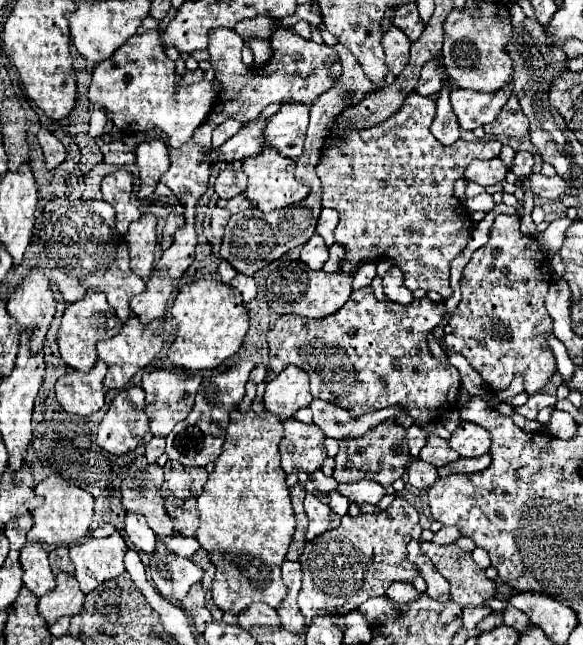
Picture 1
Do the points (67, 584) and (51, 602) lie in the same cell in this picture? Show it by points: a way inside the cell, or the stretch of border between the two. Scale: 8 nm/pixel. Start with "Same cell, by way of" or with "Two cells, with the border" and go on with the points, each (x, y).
Same cell, by way of (63, 596)

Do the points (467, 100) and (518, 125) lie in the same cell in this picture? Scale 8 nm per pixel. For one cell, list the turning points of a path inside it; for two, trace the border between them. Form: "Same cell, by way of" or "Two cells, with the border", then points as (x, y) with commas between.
Two cells, with the border (483, 127), (488, 123), (494, 122), (494, 119), (496, 119), (498, 113), (500, 113), (500, 111), (502, 110), (502, 107), (506, 105), (511, 95)

